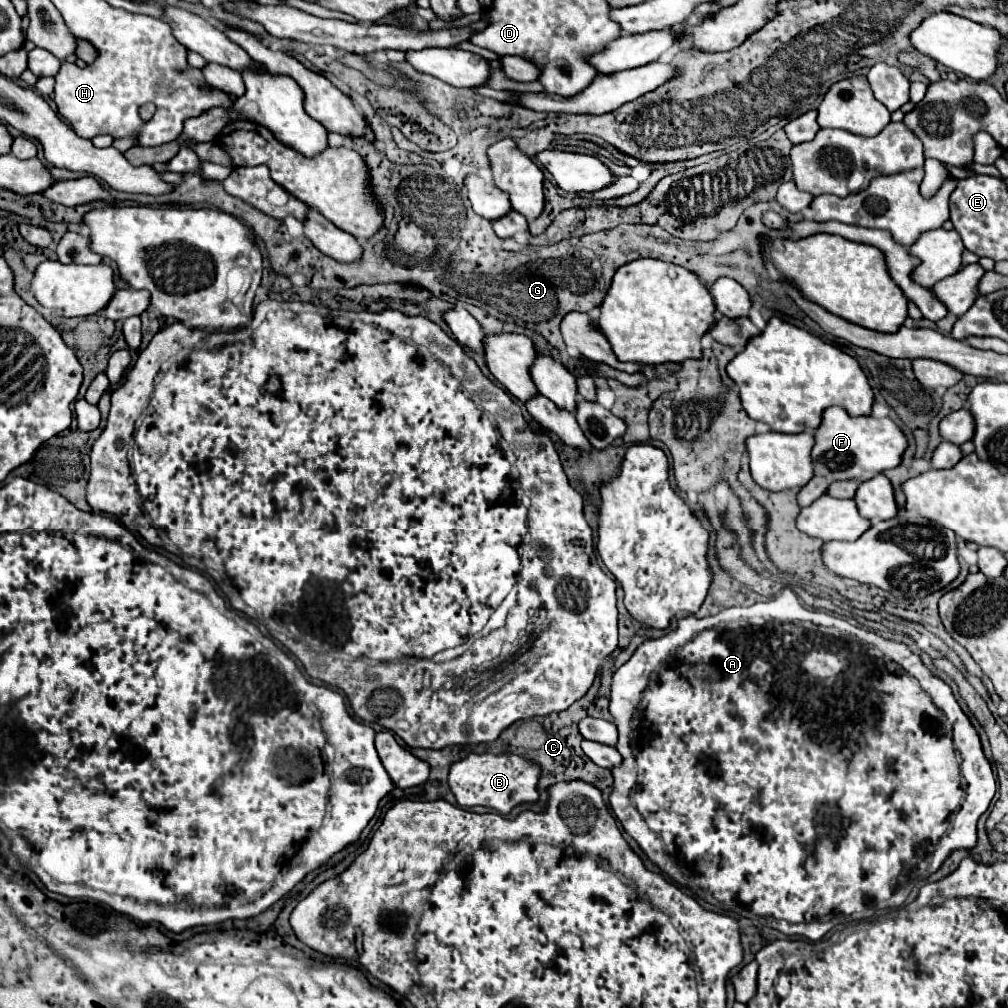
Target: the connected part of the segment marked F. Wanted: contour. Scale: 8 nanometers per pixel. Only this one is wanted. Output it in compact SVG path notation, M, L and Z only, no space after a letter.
M831 407L823 413L823 425L815 429L815 473L831 477L831 481L853 479L857 483L869 481L875 475L893 469L901 463L909 441L905 433L891 421L875 417L853 417L843 407Z

